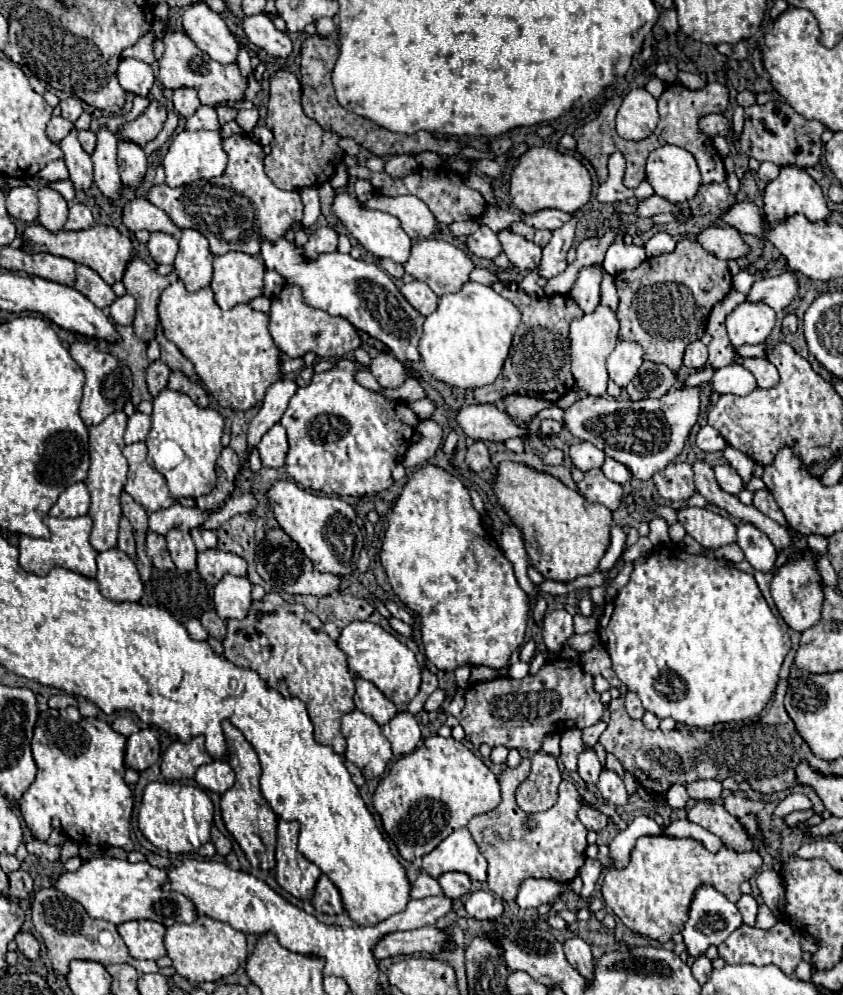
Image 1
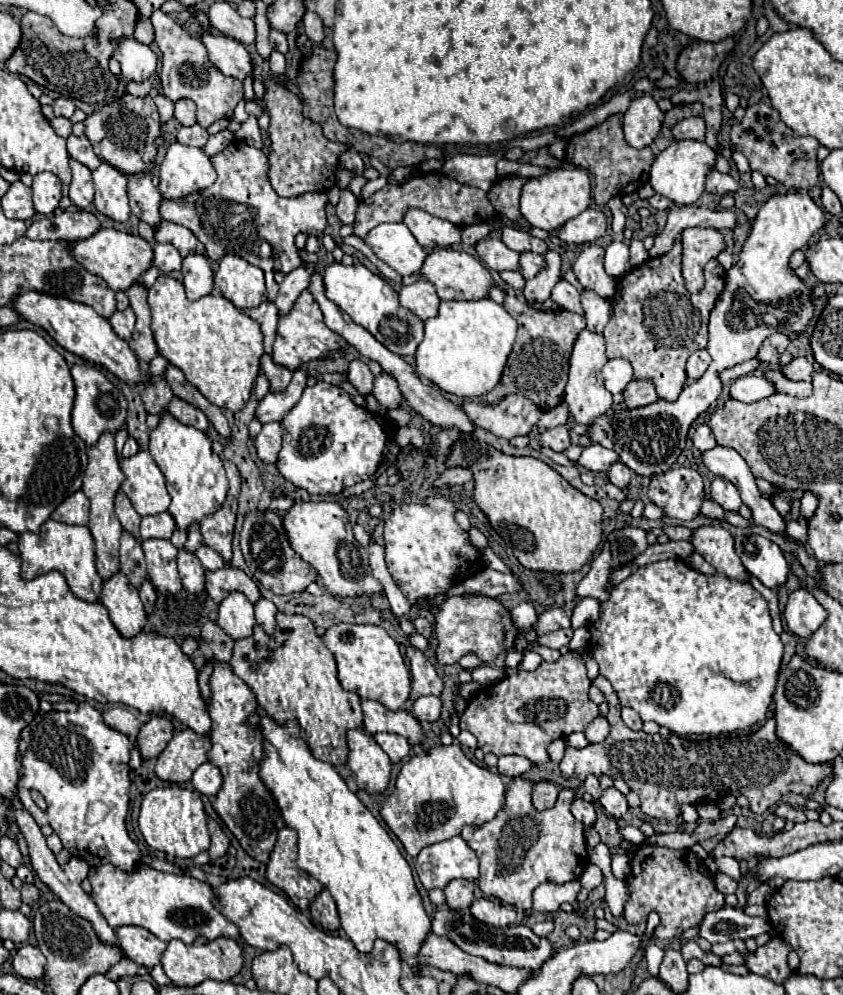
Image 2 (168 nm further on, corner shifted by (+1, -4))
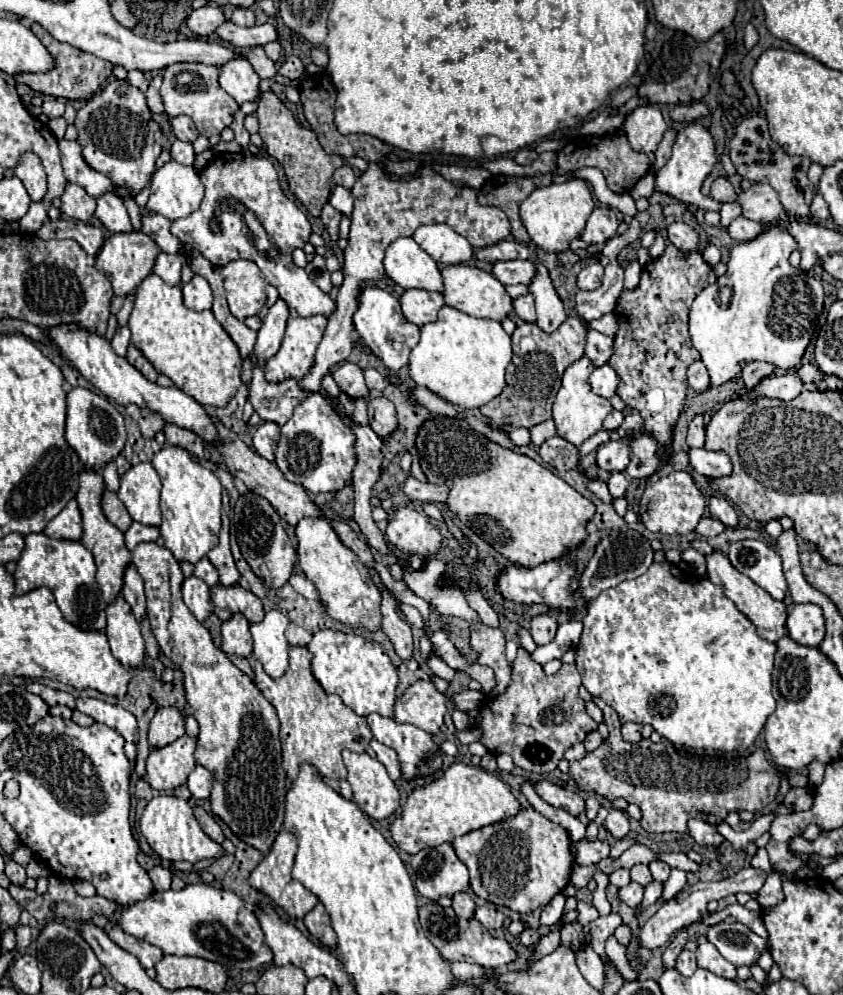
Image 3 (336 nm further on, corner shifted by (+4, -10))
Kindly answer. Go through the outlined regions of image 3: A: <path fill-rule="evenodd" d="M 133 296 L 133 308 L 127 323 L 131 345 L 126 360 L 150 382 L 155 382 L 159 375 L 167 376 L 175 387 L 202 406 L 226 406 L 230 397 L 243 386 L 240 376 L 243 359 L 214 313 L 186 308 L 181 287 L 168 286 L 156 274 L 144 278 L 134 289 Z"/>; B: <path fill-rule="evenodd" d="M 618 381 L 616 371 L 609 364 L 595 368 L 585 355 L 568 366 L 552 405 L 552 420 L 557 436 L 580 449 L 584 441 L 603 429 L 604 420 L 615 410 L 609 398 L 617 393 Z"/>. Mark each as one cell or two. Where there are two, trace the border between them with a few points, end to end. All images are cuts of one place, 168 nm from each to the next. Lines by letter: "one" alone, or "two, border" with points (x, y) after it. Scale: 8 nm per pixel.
A: two, border (131, 345), (140, 352), (158, 375)
B: two, border (595, 368), (587, 377), (590, 389), (594, 393), (608, 398)

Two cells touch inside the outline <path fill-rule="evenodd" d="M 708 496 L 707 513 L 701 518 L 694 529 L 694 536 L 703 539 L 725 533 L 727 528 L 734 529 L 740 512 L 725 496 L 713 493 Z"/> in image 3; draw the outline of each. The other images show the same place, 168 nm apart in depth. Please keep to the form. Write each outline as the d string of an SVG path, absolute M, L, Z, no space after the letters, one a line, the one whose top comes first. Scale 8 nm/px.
M713 493L714 496L708 496L707 501L707 514L711 518L715 518L724 524L729 529L737 527L737 522L740 512L737 507L728 501L725 496Z
M707 513L701 518L700 522L696 525L694 529L694 536L701 537L703 539L709 536L718 536L725 533L728 527L724 526L722 522L711 518Z

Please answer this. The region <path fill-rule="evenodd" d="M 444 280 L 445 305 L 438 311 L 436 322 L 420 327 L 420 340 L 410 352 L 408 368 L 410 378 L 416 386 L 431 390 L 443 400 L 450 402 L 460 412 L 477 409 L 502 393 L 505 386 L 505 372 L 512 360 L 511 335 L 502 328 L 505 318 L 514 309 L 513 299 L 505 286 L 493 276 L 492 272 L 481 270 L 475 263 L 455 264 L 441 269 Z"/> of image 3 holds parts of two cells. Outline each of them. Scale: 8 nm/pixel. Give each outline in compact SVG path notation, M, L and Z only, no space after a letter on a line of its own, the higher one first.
M475 263L455 264L441 269L444 280L445 305L452 306L474 318L483 318L503 322L514 309L513 299L506 292L505 286L493 276L492 272L481 270Z
M444 305L438 311L436 322L420 327L420 340L410 352L408 368L410 368L410 378L416 386L428 388L462 412L471 408L480 409L502 393L506 368L512 356L511 335L505 332L502 323L496 320L474 318L457 308Z

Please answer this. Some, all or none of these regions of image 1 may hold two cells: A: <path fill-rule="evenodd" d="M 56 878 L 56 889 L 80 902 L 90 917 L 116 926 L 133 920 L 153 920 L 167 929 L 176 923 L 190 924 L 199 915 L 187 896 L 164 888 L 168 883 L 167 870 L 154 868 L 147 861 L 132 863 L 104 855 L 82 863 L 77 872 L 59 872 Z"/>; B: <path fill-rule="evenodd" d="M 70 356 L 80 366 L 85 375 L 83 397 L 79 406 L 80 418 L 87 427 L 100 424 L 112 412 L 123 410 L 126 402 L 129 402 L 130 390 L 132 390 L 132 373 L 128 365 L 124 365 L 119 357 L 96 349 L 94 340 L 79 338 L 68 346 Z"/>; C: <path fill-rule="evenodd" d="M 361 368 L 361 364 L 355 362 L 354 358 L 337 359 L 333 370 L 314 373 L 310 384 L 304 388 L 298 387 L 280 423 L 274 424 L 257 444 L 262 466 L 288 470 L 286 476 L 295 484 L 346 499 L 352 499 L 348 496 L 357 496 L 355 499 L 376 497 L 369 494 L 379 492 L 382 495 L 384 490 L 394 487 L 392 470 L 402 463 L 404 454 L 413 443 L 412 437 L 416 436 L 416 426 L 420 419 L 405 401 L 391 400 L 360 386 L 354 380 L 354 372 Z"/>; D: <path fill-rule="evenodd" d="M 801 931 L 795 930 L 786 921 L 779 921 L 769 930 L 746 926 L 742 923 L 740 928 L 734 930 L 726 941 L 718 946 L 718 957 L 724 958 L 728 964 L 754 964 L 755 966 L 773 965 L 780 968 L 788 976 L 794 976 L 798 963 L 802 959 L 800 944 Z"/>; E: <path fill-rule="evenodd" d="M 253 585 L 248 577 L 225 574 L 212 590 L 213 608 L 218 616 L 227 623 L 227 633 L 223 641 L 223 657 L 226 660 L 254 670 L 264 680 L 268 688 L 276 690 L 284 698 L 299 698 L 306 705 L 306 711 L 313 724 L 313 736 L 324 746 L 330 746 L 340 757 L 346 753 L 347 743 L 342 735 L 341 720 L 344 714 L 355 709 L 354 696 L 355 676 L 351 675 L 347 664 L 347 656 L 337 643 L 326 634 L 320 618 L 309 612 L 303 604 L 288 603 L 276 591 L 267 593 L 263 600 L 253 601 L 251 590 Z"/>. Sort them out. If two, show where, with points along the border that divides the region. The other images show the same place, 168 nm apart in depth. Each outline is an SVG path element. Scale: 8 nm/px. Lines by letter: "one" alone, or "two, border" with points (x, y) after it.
A: one
B: one
C: two, border (278, 423), (285, 431), (288, 444), (283, 469)
D: one
E: two, border (252, 600), (243, 618), (232, 618), (227, 623)

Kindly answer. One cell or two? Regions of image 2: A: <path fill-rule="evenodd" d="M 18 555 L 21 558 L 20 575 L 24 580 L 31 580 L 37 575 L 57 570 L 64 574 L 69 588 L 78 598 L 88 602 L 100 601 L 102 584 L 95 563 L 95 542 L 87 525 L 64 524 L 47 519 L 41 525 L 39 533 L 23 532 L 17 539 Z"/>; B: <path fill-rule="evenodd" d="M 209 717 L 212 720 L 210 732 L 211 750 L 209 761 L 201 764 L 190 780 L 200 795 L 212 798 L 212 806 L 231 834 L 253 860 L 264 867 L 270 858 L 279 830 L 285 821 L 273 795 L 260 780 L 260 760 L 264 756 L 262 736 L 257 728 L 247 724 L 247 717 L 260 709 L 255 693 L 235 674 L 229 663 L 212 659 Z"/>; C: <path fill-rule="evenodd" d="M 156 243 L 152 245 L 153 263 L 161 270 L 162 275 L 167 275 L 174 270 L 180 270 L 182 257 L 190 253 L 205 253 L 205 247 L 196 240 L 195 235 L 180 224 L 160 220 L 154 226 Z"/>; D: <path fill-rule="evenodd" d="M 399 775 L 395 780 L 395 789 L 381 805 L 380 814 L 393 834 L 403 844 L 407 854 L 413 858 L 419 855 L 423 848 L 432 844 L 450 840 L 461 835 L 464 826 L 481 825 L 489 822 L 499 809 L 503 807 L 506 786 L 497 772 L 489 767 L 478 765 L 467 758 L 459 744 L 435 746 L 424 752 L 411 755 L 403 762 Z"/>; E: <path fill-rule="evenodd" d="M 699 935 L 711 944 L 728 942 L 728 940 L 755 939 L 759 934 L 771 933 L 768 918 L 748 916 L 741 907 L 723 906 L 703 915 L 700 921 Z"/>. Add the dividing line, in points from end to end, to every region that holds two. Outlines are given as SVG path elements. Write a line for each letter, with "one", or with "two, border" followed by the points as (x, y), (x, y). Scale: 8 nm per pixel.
A: one
B: two, border (209, 761), (220, 771), (222, 776), (222, 785), (212, 798)
C: two, border (156, 243), (170, 243), (181, 257)
D: one
E: one

